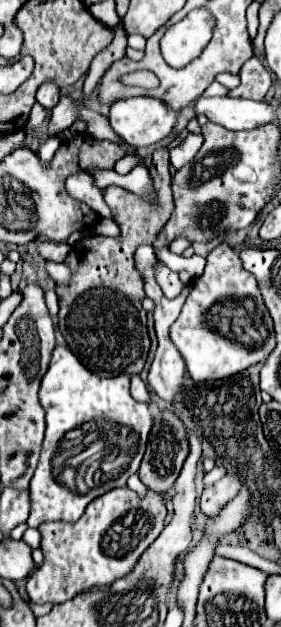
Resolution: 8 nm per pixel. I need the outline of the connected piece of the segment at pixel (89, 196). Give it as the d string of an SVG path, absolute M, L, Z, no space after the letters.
M80 173L80 175L70 175L68 177L68 193L74 199L80 199L84 203L88 203L92 209L96 209L96 213L100 217L110 217L114 219L114 213L110 211L110 207L104 201L104 189L100 189L98 185L94 185L94 181L90 179L88 173Z

